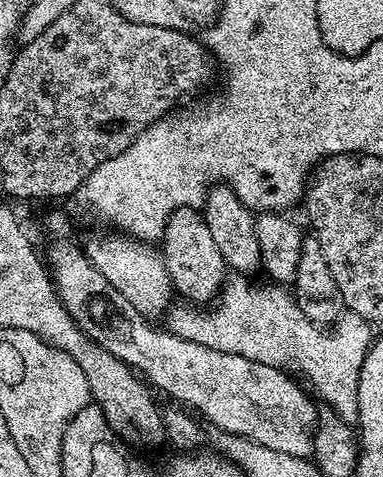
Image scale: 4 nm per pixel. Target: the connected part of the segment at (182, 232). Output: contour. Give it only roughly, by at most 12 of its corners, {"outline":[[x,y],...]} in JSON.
{"outline":[[191,208],[165,224],[165,269],[174,289],[208,305],[227,265]]}

